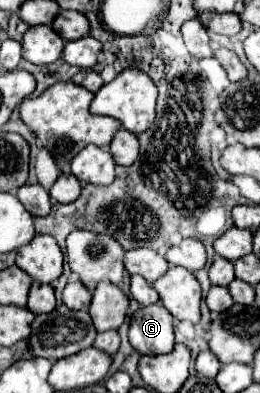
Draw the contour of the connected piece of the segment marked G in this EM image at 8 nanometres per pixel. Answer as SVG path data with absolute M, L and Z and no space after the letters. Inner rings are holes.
M160 302L138 308L130 318L128 338L140 354L170 352L174 348L172 314Z

